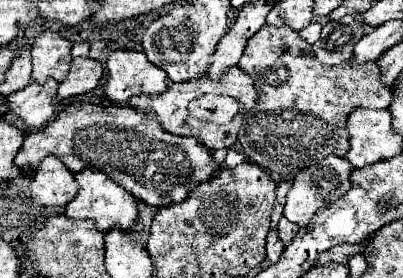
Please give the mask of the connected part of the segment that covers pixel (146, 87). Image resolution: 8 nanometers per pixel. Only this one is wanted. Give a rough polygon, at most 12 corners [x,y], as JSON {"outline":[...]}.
{"outline":[[138,51],[106,59],[106,97],[162,93],[166,71]]}

